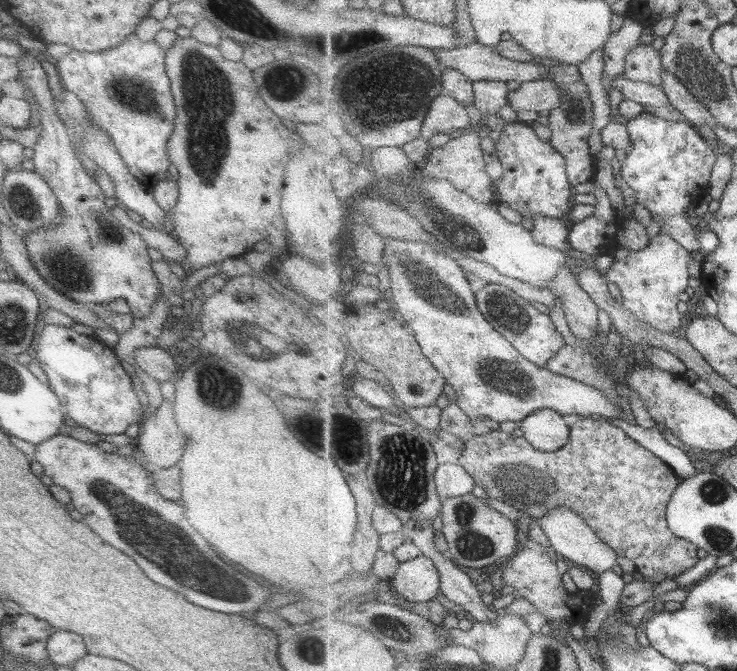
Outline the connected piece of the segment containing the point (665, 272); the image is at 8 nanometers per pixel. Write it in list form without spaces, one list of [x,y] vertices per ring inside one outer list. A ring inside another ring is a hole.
[[[660,232],[643,250],[632,251],[624,262],[615,262],[606,273],[608,282],[615,283],[622,294],[622,304],[642,324],[671,335],[683,324],[679,312],[679,294],[689,288],[689,260],[692,253],[667,233]]]

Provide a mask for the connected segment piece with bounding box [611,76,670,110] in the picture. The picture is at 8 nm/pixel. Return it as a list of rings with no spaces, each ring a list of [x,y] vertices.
[[[617,76],[611,82],[611,88],[617,88],[623,99],[644,104],[649,110],[663,108],[663,106],[670,104],[664,89],[649,82],[629,80],[625,76]]]

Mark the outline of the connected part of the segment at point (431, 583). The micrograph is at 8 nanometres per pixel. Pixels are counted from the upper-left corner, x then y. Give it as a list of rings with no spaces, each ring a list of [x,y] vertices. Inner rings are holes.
[[[421,555],[400,563],[391,580],[395,590],[413,602],[433,601],[441,592],[441,574],[430,557]]]

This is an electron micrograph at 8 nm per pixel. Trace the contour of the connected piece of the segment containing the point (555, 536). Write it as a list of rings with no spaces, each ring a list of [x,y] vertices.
[[[561,506],[555,508],[551,512],[547,512],[541,520],[539,520],[544,534],[550,540],[552,548],[563,557],[573,561],[576,564],[584,566],[595,575],[600,575],[607,570],[611,570],[613,566],[617,566],[619,555],[616,550],[613,550],[606,542],[603,542],[591,527],[587,524],[586,519],[577,512]]]

